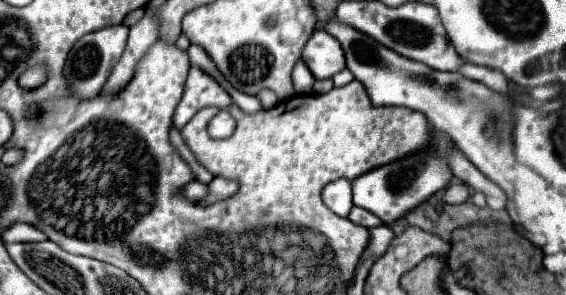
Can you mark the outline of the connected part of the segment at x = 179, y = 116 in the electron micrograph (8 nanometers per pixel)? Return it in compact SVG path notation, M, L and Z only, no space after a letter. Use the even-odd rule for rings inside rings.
M192 66L184 96L174 114L174 128L182 130L186 122L204 106L216 106L220 112L226 112L226 126L234 126L234 118L228 112L230 104L232 98L228 96L228 92L210 74L206 74L198 66Z

